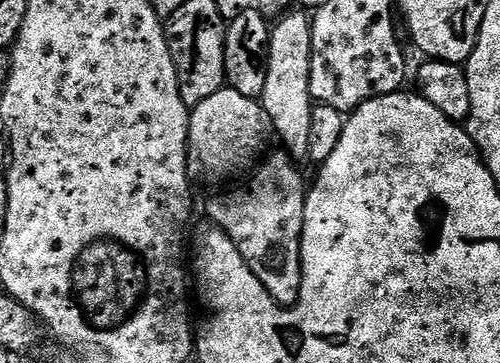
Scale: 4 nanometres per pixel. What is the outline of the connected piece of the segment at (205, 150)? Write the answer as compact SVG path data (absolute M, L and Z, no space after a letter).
M228 86L196 105L189 115L188 172L190 179L227 179L245 171L264 150L273 131L270 116L258 99Z

